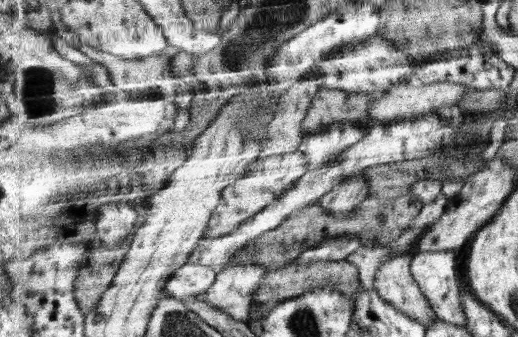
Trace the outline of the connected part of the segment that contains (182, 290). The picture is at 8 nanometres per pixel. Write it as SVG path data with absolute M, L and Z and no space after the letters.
M187 262L174 272L164 292L180 300L189 296L201 296L211 289L217 274L217 269Z

